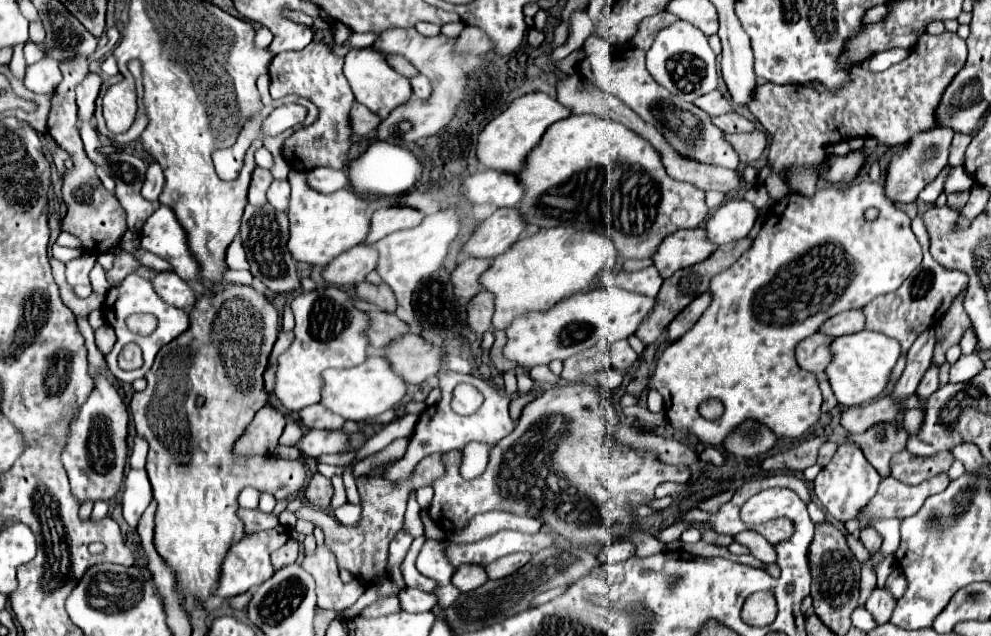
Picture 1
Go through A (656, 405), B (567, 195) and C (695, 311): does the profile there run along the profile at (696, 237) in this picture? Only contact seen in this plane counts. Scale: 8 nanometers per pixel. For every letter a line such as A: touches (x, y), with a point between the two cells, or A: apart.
A: apart
B: touches (673, 233)
C: apart

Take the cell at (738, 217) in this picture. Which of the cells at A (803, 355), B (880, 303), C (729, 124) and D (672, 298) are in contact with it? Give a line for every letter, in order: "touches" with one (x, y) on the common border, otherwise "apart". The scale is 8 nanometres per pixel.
A: apart
B: apart
C: apart
D: touches (732, 242)

